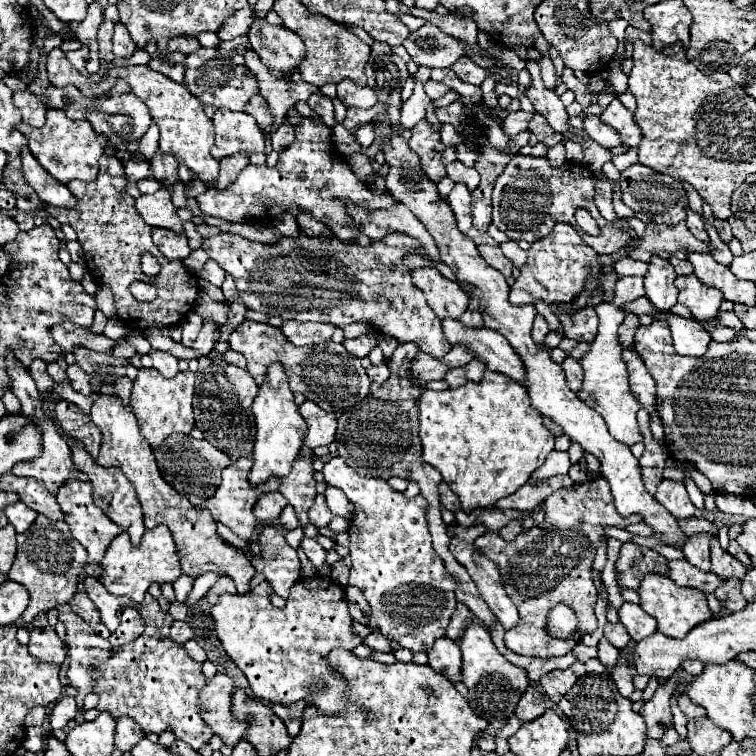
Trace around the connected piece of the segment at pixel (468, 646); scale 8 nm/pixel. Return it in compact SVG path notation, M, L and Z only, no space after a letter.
M470 624L460 640L462 650L462 674L464 684L468 686L468 704L474 708L474 712L486 720L502 720L510 718L514 714L514 708L528 688L528 672L520 666L514 666L508 662L498 648L492 642L490 630L482 624Z

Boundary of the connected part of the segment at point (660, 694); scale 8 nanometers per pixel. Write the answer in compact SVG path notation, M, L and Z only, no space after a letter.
M672 676L666 684L658 686L656 694L644 704L640 710L646 722L646 738L662 738L664 732L672 726L672 712L670 712L670 696L676 690L678 680Z

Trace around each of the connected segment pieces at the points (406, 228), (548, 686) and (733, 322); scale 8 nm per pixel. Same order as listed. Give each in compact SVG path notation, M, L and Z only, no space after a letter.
M350 204L348 212L358 224L362 224L364 234L370 236L372 240L386 238L392 232L402 232L402 234L408 234L408 236L420 240L422 256L430 258L434 264L440 262L440 252L436 250L436 242L432 242L432 236L428 234L428 230L424 230L424 226L420 226L420 220L404 204L396 204L392 208L374 210L374 212L368 210L366 206Z
M574 662L570 668L564 670L552 670L546 676L540 678L540 686L542 690L548 694L548 698L558 704L560 698L574 686L574 682L586 674L586 666L584 662Z
M720 312L718 318L710 318L710 322L700 322L704 330L712 328L714 324L720 324L720 326L730 326L730 328L736 328L736 330L742 330L742 322L736 318L734 312Z

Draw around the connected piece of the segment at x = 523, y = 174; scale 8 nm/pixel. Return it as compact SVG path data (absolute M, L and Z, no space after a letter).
M518 154L508 162L504 172L496 178L492 192L492 208L494 208L492 222L510 240L534 242L538 238L546 238L552 232L554 224L558 222L566 222L578 228L574 218L574 208L586 208L602 228L602 234L598 238L586 234L586 244L600 254L614 254L630 242L630 224L624 218L608 222L600 216L594 204L596 182L598 182L596 176L584 164L564 162L562 166L550 166L550 162L544 156L536 158L536 156Z

